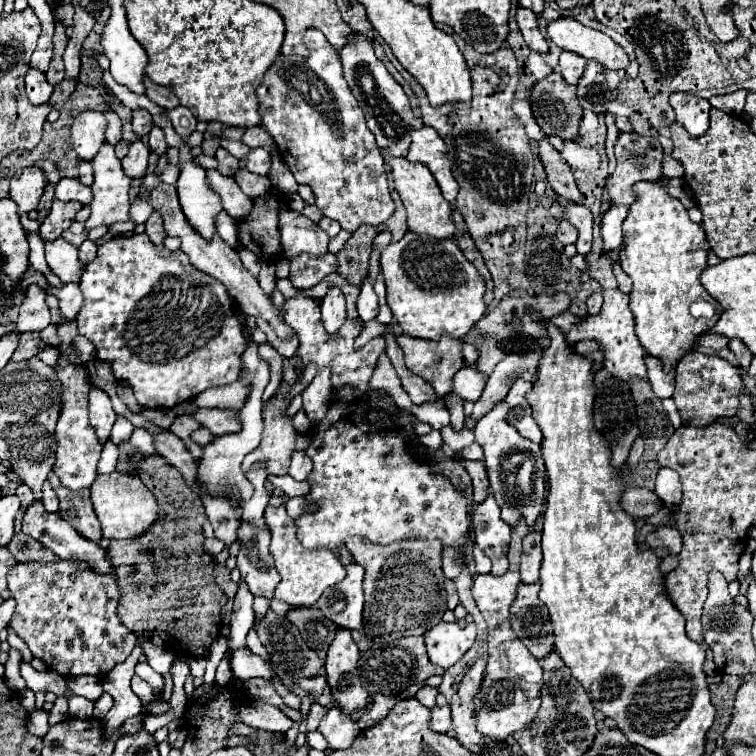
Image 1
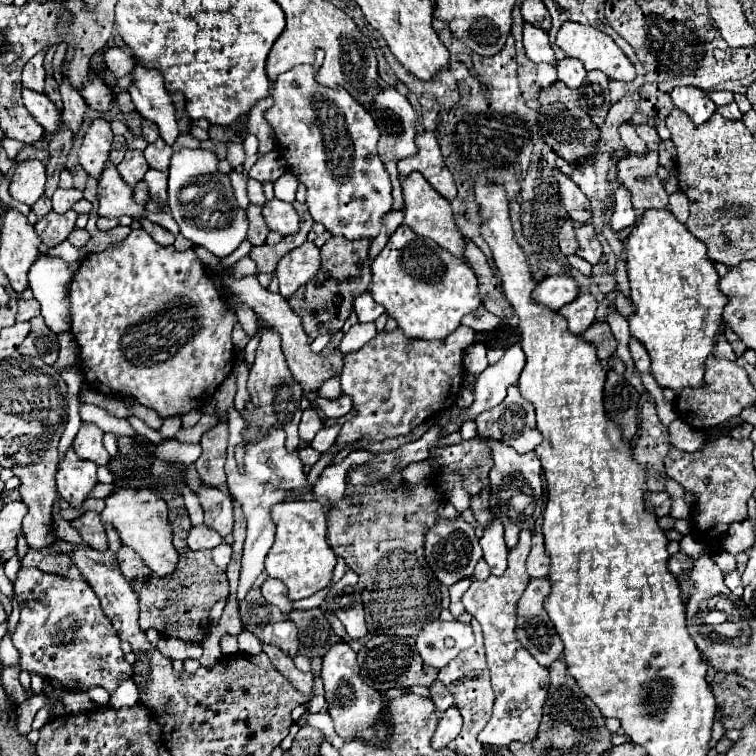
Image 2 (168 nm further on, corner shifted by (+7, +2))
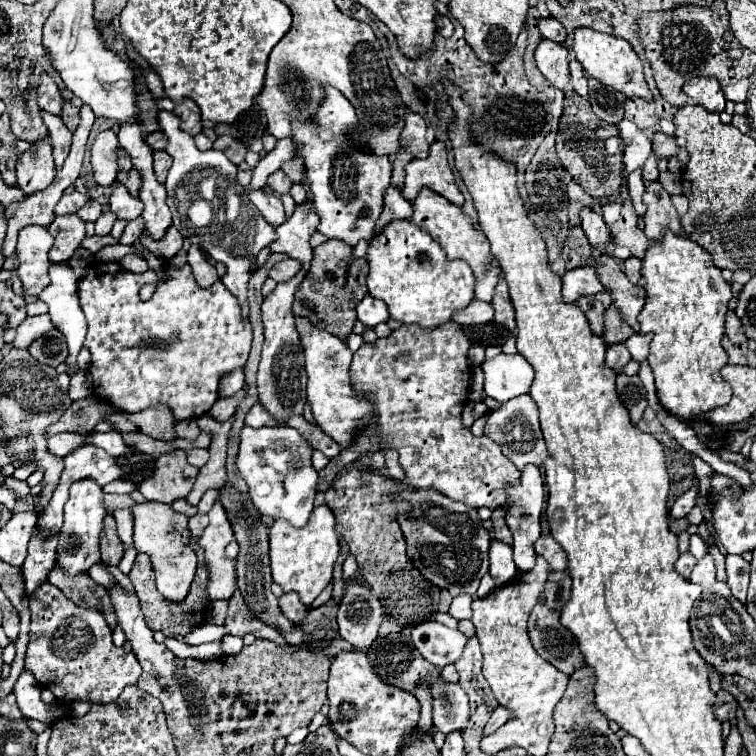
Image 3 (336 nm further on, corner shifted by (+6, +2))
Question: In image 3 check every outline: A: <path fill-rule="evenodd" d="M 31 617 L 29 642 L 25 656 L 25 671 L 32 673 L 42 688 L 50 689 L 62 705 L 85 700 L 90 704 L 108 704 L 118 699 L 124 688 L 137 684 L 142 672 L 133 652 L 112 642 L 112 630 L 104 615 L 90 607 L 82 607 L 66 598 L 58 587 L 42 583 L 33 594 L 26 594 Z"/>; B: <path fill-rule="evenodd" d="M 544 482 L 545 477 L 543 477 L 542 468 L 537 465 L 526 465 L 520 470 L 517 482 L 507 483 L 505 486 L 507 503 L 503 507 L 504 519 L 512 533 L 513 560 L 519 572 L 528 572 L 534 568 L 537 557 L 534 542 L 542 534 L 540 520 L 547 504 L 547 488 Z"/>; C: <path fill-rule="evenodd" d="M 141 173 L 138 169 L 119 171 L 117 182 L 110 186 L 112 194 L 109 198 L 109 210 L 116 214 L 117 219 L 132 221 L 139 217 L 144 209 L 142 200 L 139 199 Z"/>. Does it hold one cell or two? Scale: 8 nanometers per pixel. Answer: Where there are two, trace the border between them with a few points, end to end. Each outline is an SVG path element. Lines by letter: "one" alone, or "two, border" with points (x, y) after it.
A: one
B: one
C: two, border (117, 182), (119, 181), (132, 195), (138, 197)

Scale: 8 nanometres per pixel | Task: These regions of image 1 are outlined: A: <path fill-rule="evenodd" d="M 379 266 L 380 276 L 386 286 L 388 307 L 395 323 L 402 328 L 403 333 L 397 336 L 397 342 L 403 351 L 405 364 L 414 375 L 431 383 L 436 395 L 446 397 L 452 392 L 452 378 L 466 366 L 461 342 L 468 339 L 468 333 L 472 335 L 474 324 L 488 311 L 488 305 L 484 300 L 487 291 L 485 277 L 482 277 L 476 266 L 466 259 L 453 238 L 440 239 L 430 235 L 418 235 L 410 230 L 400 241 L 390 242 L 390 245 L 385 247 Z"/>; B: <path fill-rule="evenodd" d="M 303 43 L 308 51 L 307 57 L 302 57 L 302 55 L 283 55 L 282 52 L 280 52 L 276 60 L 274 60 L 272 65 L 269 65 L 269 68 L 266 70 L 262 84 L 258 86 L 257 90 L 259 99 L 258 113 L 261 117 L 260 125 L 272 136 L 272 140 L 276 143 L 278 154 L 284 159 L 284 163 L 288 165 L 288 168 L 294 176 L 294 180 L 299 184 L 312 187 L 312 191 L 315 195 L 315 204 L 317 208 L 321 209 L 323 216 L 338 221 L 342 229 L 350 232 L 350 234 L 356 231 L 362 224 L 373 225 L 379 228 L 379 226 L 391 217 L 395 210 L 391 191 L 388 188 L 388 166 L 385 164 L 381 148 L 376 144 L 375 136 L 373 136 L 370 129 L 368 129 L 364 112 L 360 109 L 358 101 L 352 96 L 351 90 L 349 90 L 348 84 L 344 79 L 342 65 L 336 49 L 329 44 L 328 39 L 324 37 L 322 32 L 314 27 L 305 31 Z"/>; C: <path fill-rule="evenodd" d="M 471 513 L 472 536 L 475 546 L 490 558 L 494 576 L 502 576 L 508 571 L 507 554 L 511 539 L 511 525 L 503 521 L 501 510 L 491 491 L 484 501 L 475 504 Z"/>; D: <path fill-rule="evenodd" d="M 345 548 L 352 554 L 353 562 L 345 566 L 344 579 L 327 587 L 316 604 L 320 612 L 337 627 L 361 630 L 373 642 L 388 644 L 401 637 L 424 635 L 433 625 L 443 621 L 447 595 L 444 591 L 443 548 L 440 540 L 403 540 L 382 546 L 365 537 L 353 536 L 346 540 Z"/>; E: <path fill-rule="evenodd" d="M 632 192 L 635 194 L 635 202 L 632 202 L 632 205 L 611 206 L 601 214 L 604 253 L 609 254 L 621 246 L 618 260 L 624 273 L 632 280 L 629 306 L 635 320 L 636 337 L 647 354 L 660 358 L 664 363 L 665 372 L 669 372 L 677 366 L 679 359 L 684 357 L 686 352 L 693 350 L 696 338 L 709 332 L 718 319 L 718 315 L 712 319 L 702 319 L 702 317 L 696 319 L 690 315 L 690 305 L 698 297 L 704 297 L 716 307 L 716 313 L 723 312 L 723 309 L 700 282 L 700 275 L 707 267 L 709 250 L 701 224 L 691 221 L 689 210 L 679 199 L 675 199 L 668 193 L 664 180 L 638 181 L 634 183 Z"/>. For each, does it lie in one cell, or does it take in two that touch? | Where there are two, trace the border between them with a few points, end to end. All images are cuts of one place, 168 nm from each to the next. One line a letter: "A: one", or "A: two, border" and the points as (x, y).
A: two, border (403, 332), (411, 336), (419, 336), (430, 340), (438, 341), (443, 336), (461, 340)
B: one
C: one
D: two, border (353, 562), (356, 562), (364, 570), (362, 577), (364, 602), (361, 629)
E: two, border (629, 206), (622, 223), (621, 245)

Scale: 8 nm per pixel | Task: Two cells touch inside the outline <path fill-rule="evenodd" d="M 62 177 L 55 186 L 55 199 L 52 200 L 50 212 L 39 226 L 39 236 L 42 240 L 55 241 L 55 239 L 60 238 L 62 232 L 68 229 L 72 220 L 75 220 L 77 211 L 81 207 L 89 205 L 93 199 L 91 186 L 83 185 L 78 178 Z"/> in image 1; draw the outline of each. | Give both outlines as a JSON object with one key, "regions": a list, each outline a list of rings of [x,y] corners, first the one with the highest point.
{"regions":[[[[62,176],[55,186],[55,198],[60,201],[77,201],[86,206],[92,202],[91,186],[83,185],[78,178]]],[[[57,198],[52,200],[50,212],[39,226],[39,236],[42,240],[55,241],[61,237],[64,230],[68,229],[75,220],[77,211],[83,207],[77,201],[60,201]]]]}

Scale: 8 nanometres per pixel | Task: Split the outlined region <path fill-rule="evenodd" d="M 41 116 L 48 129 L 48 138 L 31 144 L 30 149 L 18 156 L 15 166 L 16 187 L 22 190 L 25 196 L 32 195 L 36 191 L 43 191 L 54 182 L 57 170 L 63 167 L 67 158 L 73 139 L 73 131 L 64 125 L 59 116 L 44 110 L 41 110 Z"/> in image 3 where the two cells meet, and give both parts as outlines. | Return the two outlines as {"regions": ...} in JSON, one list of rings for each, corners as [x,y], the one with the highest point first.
{"regions":[[[[41,110],[43,123],[46,124],[50,143],[52,144],[53,159],[57,169],[63,167],[63,163],[70,151],[73,131],[70,131],[62,119],[49,111]]],[[[49,138],[31,144],[30,149],[18,156],[15,166],[16,187],[25,196],[43,191],[54,182],[57,167]]]]}

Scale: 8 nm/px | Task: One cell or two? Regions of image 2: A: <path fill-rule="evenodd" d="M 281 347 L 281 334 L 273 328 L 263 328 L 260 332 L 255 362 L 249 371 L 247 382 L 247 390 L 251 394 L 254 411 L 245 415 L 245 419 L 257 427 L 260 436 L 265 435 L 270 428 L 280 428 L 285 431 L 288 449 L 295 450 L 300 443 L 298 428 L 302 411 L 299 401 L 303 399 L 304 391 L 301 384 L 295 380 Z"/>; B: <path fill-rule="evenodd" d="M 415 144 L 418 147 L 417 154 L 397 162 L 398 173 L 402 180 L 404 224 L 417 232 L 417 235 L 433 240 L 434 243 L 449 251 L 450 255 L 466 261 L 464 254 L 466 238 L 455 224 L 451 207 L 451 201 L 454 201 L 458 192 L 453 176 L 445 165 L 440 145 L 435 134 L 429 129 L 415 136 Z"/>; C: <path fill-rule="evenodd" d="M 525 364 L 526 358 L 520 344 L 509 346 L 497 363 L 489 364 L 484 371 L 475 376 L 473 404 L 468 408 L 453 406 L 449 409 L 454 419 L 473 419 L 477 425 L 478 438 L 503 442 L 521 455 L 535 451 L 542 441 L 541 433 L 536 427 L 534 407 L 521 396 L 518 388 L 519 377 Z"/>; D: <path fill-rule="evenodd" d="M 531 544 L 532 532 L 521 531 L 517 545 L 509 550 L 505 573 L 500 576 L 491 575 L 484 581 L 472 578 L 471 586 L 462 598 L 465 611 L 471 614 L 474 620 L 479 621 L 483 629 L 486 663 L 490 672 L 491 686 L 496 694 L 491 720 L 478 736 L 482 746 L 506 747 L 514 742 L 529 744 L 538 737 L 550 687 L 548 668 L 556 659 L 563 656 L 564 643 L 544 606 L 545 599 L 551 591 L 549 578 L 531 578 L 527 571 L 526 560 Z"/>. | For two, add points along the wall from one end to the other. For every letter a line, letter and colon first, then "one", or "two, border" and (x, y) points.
A: one
B: two, border (401, 179), (413, 170), (416, 170), (450, 202)
C: two, border (517, 386), (511, 385), (507, 389), (503, 400), (481, 412), (474, 420)
D: two, border (532, 578), (527, 583), (517, 604), (514, 630), (520, 644), (547, 668)

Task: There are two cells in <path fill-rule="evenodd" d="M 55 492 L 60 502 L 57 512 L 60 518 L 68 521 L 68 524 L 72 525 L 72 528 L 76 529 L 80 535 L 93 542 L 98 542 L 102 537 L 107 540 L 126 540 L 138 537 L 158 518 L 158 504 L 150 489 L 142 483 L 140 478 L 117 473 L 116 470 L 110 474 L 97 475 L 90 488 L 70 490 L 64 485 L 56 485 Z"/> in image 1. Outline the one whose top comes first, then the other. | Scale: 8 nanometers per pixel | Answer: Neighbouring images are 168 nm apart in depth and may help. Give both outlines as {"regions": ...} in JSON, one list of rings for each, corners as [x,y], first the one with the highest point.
{"regions":[[[[117,473],[99,474],[89,488],[90,500],[100,520],[102,537],[126,540],[138,537],[158,518],[158,504],[153,493],[136,476]]],[[[56,485],[56,495],[59,499],[58,515],[68,521],[80,535],[98,542],[102,538],[101,524],[90,500],[90,490],[70,490],[64,485]]]]}

